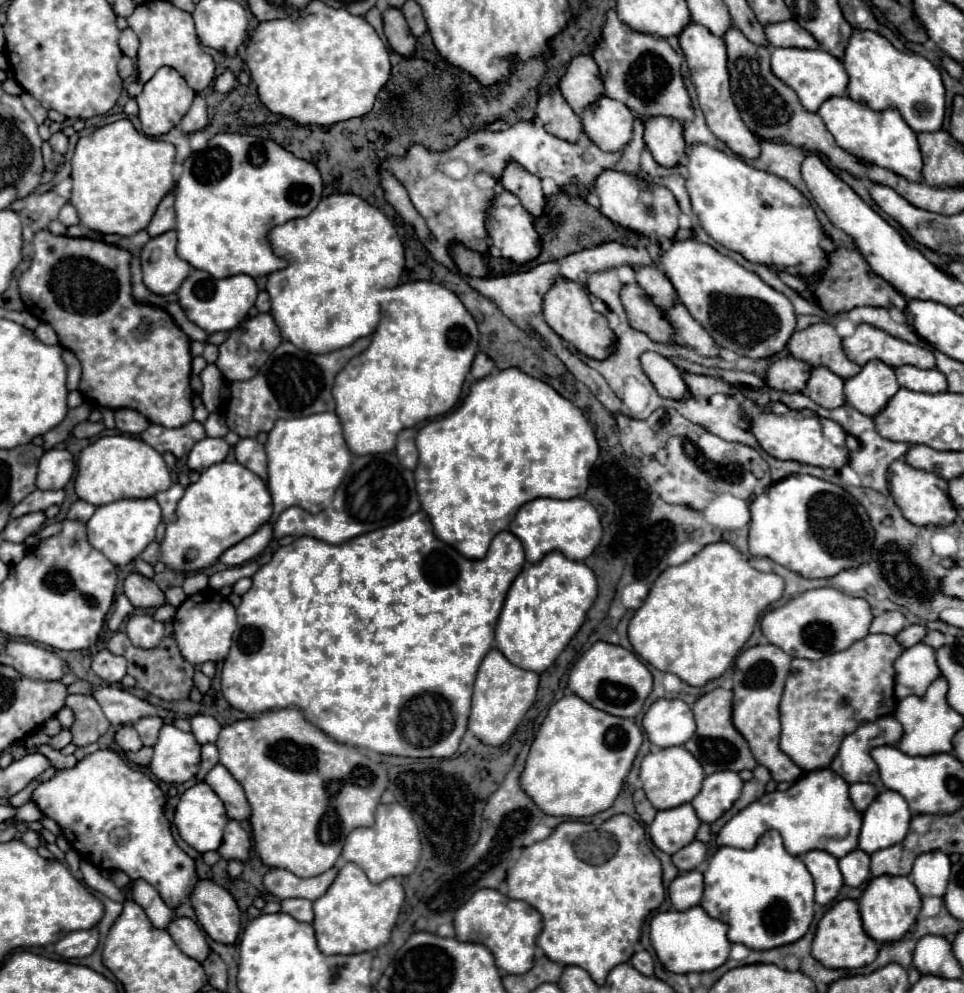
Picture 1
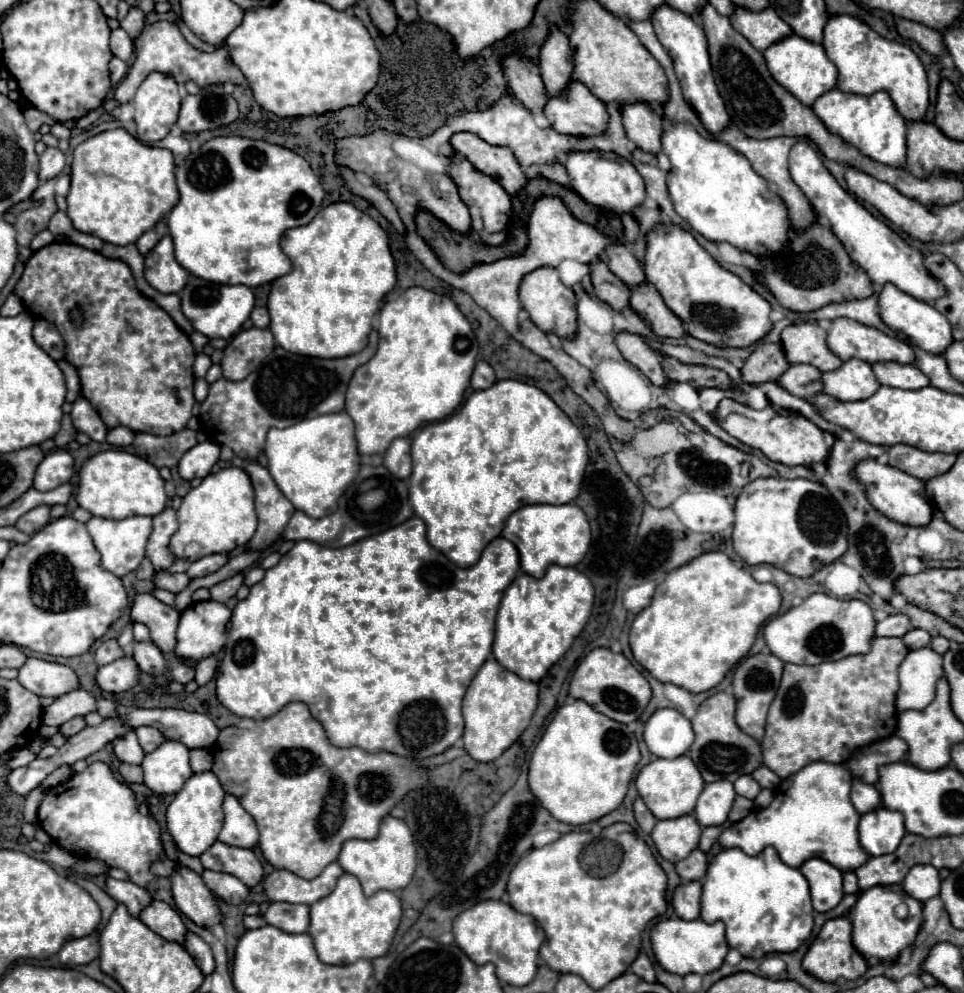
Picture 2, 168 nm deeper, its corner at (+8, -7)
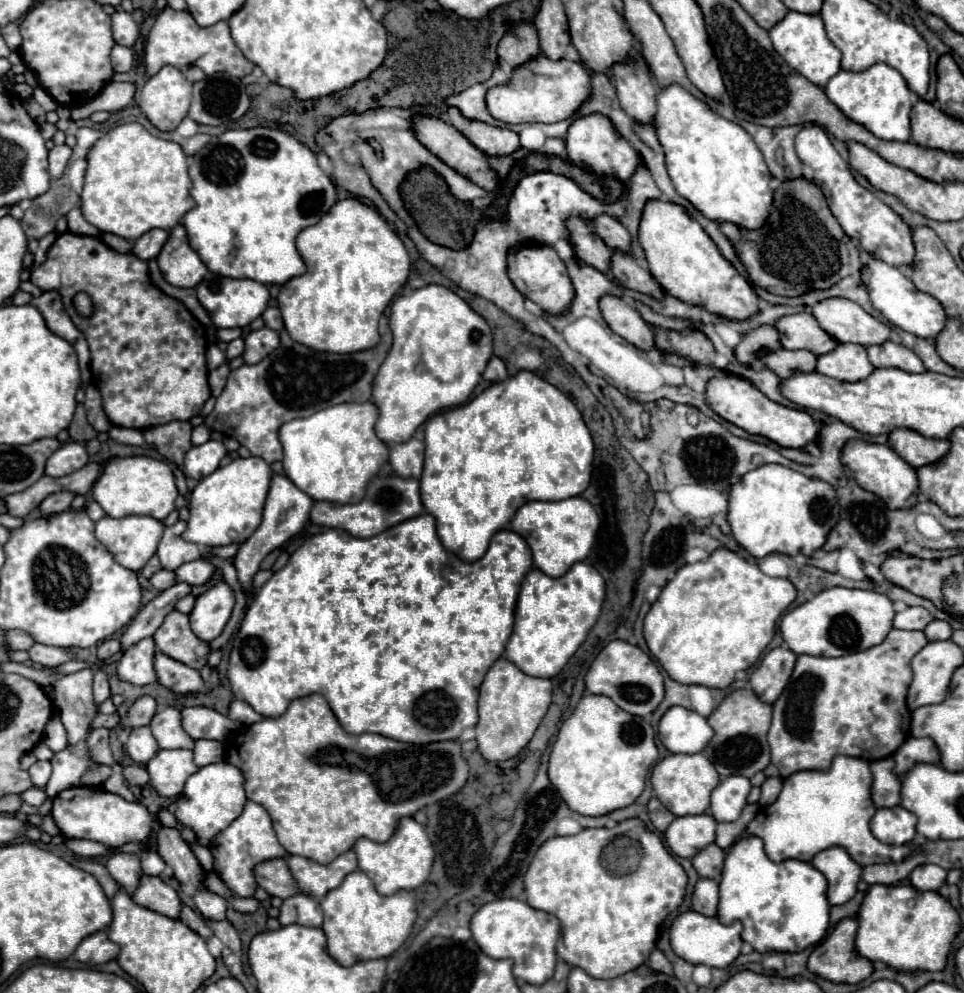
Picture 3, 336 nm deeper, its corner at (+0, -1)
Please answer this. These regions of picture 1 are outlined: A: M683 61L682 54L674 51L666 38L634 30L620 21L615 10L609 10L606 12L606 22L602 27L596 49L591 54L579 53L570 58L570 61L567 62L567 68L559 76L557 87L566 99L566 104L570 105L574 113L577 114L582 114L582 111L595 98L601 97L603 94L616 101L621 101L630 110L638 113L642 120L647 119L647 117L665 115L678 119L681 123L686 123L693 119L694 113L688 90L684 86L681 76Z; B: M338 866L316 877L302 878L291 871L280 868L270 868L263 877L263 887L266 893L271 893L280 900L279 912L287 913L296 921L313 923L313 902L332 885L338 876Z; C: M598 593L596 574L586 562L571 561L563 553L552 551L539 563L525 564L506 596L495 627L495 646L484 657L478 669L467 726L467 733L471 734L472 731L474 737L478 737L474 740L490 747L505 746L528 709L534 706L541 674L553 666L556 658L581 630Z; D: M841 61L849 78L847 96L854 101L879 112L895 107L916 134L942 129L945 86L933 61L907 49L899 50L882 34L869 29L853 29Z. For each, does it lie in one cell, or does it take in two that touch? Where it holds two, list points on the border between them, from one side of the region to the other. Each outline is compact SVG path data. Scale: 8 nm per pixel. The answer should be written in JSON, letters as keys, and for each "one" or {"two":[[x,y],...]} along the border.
{"A":{"two":[[591,54],[601,77],[603,94]]},"B":{"two":[[280,900],[288,897],[300,897],[313,901]]},"C":{"two":[[494,648],[497,648],[513,664],[521,668],[534,670],[540,674]]},"D":"one"}

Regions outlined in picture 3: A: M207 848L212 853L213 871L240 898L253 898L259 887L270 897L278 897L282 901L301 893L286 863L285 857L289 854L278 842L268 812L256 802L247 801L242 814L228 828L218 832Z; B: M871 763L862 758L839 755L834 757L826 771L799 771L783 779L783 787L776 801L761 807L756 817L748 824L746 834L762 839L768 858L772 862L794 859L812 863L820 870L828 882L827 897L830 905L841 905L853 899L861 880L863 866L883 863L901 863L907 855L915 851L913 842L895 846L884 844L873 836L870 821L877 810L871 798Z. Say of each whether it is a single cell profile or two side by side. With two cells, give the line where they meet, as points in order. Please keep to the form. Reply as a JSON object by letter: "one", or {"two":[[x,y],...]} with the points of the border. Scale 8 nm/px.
{"A":{"two":[[284,858],[266,858],[254,868],[254,876],[259,886]]},"B":{"two":[[812,862],[811,860],[822,849],[832,845],[841,845],[862,867]]}}

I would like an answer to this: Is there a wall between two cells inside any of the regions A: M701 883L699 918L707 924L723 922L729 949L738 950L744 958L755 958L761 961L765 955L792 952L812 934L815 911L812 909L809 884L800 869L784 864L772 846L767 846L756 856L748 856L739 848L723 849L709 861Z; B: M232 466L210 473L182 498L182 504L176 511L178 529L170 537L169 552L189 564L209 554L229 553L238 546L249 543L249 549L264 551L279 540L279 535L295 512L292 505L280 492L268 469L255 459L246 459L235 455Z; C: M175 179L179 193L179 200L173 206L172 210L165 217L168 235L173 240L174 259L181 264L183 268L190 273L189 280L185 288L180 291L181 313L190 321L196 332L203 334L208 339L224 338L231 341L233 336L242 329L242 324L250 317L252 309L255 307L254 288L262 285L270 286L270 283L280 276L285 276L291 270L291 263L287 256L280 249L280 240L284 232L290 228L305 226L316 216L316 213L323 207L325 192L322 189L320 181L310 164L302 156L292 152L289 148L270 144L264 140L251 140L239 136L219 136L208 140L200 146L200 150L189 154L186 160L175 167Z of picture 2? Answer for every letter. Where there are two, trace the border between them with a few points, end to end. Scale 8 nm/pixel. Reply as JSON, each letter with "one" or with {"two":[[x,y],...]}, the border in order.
{"A":"one","B":{"two":[[232,465],[236,465],[247,475],[254,494],[254,510],[258,522],[249,542]]},"C":{"two":[[190,274],[214,283],[243,284],[248,285],[252,289]]}}

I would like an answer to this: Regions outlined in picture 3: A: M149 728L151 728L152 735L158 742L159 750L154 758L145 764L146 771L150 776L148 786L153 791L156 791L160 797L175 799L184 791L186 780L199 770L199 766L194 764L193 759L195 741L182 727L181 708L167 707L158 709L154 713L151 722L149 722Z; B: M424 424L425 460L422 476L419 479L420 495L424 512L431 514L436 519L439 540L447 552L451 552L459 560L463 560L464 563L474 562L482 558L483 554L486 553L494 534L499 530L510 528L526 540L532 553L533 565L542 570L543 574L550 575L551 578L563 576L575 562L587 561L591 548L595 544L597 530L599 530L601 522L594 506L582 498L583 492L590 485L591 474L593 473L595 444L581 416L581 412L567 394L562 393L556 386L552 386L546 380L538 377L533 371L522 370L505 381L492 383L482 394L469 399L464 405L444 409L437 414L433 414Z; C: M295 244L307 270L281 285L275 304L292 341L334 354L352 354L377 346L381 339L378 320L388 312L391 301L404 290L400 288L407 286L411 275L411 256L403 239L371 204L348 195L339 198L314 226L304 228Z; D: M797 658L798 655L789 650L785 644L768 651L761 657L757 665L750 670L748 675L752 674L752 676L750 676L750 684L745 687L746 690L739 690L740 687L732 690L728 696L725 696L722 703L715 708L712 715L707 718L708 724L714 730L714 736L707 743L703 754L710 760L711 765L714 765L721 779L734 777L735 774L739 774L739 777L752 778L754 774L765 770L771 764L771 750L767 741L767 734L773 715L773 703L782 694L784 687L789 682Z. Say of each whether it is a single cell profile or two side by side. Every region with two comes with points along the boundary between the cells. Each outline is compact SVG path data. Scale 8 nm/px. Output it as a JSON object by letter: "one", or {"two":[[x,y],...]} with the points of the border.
{"A":{"two":[[159,749],[187,748],[192,750]]},"B":{"two":[[581,495],[578,494],[558,500],[526,501],[515,512],[510,521],[510,527]]},"C":"one","D":{"two":[[747,687],[763,701],[772,704]]}}

